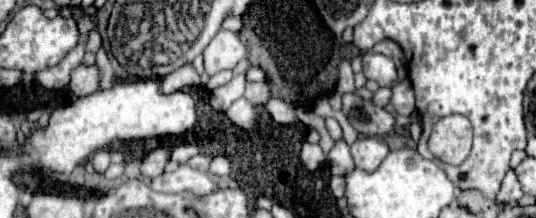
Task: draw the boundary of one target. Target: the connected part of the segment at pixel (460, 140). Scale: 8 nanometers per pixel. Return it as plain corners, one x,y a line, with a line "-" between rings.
453,114
441,118
431,132
429,150
445,164
461,164
471,148
471,124
465,116

